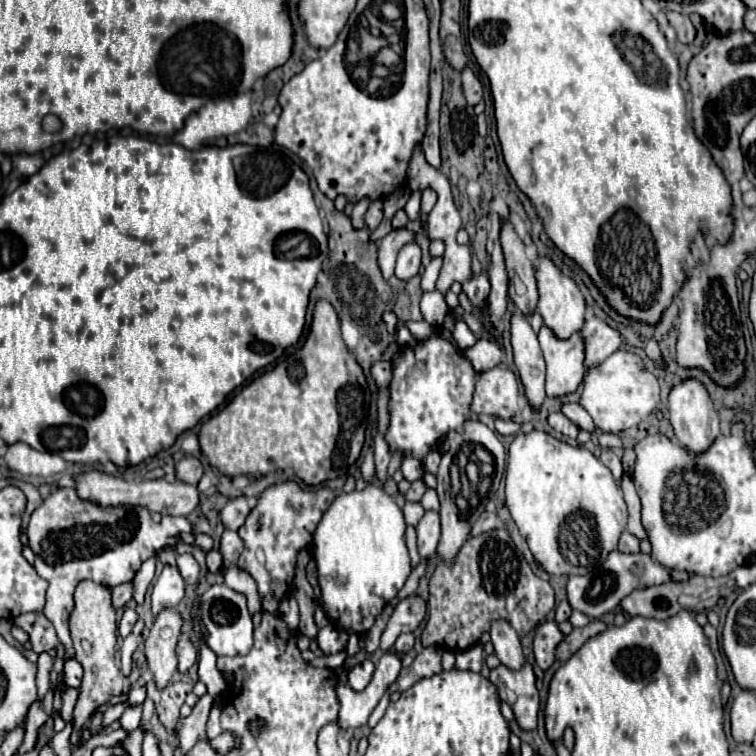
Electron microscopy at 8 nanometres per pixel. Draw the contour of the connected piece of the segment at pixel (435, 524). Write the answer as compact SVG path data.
M426 511L420 523L416 525L418 533L418 553L422 559L434 555L440 541L440 515L438 511Z

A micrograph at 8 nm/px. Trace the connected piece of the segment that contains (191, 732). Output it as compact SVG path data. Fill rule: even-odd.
M206 693L198 699L198 703L192 709L192 715L182 719L182 727L178 729L178 739L180 739L180 749L182 753L188 753L198 741L206 739L206 721L208 713L212 709L214 699Z

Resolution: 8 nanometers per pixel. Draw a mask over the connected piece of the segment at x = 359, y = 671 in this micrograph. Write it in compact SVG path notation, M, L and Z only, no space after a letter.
M366 659L362 665L352 667L352 671L350 671L350 675L348 675L348 685L350 685L354 691L362 691L362 689L366 689L366 685L370 683L372 675L374 675L374 665L372 665L370 659Z

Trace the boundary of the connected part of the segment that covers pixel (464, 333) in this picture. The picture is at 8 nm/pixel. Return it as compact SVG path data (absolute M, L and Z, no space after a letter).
M462 321L456 323L453 336L457 340L458 348L462 351L474 347L474 343L476 343L476 337L470 333L470 329Z

